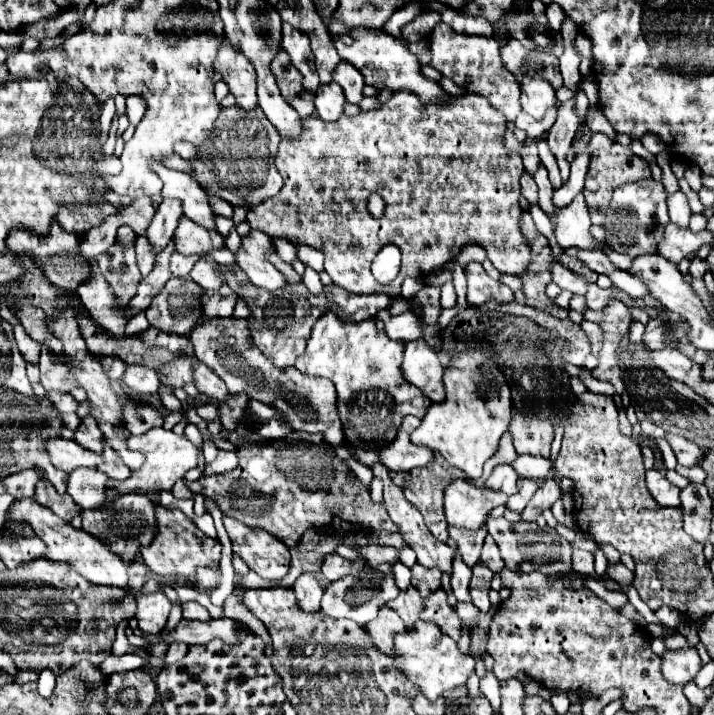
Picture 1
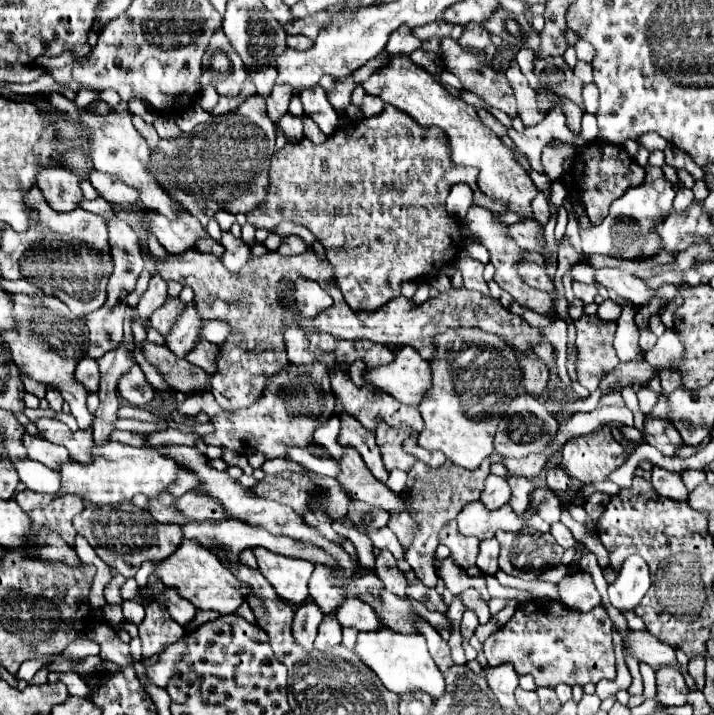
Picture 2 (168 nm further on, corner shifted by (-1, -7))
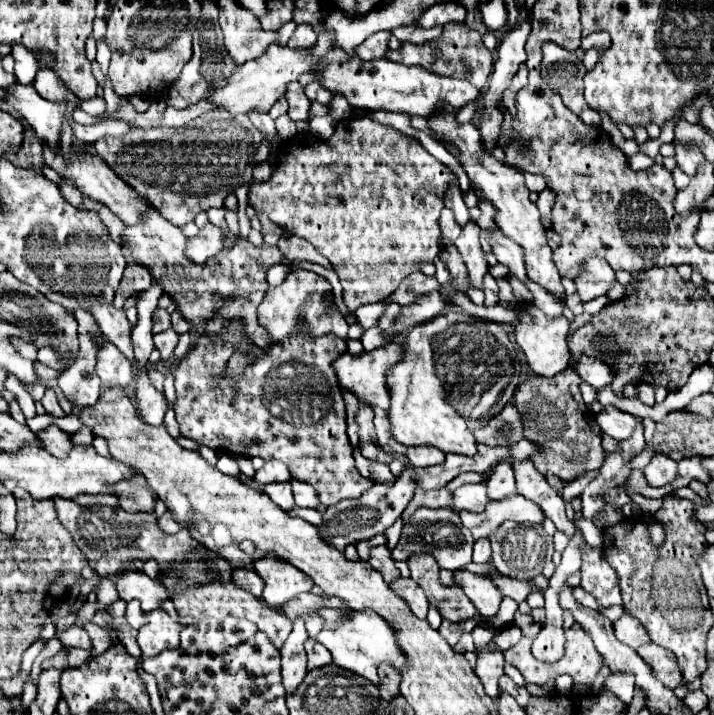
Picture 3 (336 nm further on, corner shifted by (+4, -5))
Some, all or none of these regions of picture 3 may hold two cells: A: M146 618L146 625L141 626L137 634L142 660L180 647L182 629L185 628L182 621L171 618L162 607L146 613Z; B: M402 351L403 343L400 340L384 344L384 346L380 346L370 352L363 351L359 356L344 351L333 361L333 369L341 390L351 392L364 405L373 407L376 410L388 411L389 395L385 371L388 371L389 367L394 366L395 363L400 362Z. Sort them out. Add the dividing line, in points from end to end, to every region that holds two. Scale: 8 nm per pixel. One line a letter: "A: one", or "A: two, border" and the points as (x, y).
A: one
B: one

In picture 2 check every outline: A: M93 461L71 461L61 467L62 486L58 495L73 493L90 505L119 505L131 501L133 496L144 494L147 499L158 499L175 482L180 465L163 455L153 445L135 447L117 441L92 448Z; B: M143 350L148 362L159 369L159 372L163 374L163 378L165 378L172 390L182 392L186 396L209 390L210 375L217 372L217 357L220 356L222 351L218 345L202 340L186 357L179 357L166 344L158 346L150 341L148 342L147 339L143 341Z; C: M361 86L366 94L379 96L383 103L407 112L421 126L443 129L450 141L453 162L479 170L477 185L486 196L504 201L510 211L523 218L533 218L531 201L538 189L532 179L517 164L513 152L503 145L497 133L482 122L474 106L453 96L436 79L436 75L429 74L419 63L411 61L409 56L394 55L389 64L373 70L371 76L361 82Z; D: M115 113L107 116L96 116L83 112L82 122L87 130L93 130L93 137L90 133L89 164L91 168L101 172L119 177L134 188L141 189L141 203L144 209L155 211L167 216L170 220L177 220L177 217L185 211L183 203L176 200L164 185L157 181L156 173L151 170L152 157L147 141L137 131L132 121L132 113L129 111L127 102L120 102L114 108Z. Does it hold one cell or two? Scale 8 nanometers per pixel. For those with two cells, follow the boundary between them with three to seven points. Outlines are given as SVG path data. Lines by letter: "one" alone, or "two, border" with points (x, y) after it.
A: one
B: two, border (185, 358), (199, 365), (209, 375)
C: one
D: one

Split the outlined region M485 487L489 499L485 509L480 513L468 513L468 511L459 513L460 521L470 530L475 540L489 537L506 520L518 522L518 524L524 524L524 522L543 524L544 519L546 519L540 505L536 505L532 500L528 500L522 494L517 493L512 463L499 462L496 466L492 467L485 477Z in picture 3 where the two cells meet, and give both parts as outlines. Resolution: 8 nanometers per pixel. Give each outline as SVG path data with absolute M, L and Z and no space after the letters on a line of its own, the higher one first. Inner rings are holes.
M499 462L492 467L485 477L485 487L489 501L503 500L517 493L512 463Z
M512 493L503 500L489 501L480 513L459 513L460 521L470 530L475 540L487 538L506 520L543 524L546 516L540 505L528 500L520 493Z

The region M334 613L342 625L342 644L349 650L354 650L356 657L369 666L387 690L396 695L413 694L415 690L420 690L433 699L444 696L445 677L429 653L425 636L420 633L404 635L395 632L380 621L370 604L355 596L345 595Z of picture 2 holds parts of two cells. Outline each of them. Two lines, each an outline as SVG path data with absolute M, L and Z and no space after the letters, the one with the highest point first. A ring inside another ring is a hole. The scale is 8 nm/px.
M345 595L334 613L342 625L342 644L352 651L360 633L375 632L384 626L374 608L355 596Z
M384 625L375 632L360 633L354 653L378 676L383 686L396 695L413 694L415 690L420 690L433 699L441 699L445 694L445 677L429 653L425 636L420 633L404 635Z

